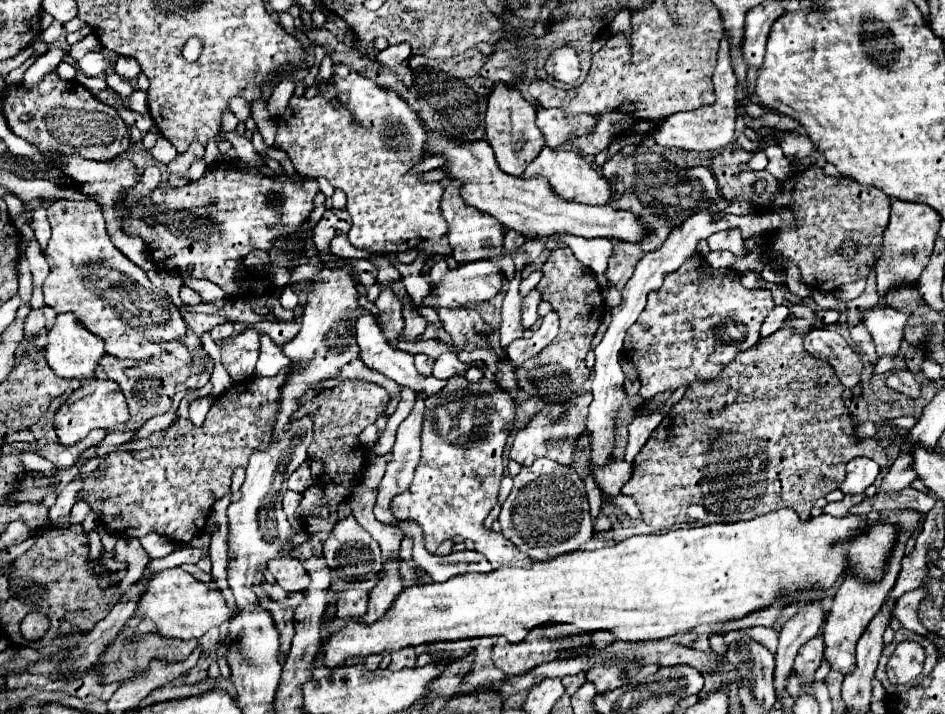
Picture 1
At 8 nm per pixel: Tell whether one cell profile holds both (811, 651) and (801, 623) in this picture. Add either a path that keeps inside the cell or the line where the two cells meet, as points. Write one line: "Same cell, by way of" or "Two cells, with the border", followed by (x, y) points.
Two cells, with the border (793, 672), (794, 660), (796, 659), (798, 650), (804, 644), (806, 644), (808, 640), (812, 640), (812, 638), (815, 638), (817, 636)

